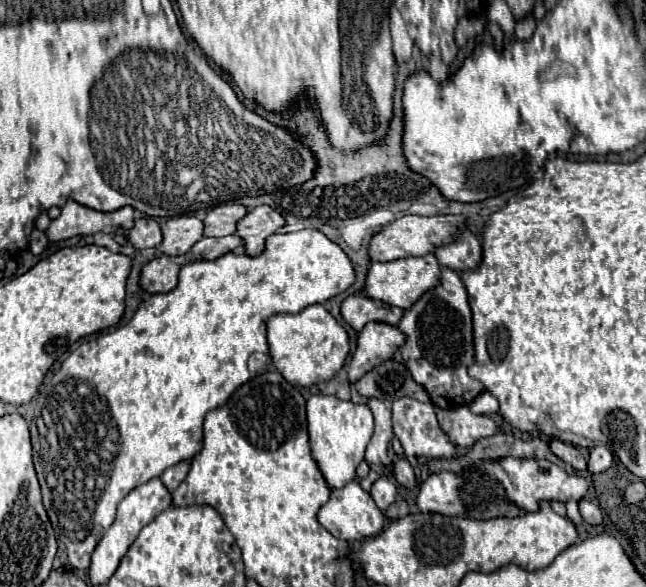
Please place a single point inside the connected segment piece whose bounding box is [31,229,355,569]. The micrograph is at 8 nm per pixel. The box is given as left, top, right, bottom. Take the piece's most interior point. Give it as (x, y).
(183, 353)

